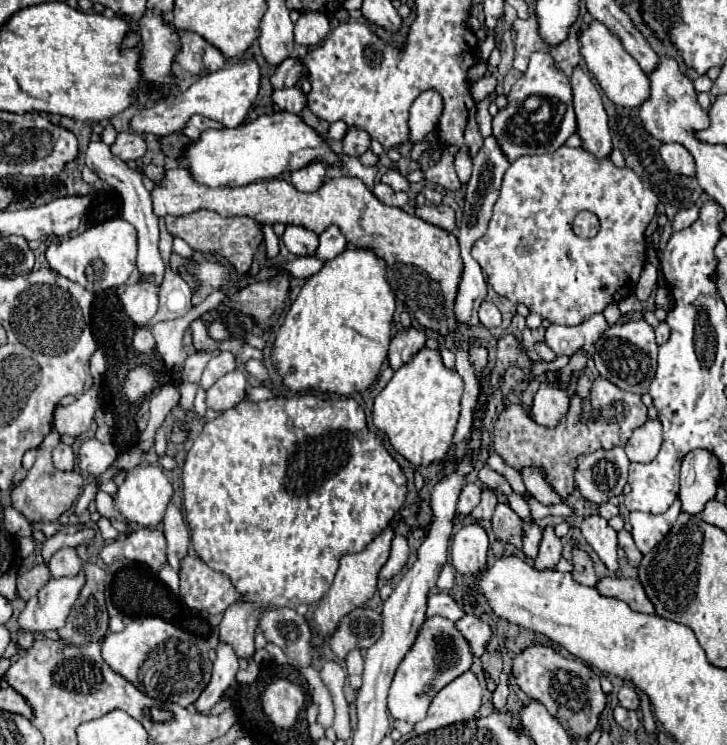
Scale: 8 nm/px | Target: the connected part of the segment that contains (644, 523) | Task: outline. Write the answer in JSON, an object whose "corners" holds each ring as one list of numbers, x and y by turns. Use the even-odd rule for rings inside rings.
{"corners":[[675,499,673,505,661,515,631,513,631,525,633,525,631,535,635,539,637,549,641,553,649,553,665,537,665,533,669,533,679,511,681,511,681,501]]}

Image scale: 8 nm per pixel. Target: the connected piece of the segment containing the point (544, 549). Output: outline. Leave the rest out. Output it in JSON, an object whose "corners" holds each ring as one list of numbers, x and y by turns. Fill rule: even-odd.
{"corners":[[547,525,539,545,539,555,535,557,533,565,537,565,537,569,555,569,555,563,561,557,561,549,561,539,555,535,555,529]]}

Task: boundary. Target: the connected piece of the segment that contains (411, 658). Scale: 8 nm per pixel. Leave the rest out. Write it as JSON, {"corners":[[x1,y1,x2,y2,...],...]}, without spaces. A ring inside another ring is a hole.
{"corners":[[427,617,423,627,419,629,411,649,407,651,407,655,403,657,403,661,399,663,397,671,395,671,395,677,393,677,393,683,389,687,389,701,387,701,387,707,389,707,389,713,391,717,395,719,401,719,401,721,407,721,411,725,415,725,417,721,421,721,427,713,427,707,429,703,433,701,433,697,447,685,451,683,453,679,457,679,461,673,469,671,471,669,471,663,473,663,473,653,471,653,471,647,467,643,467,639,461,635,461,631,455,627,453,621,445,619,445,617],[441,637,449,637,451,643,437,643,437,641,443,641],[449,649,451,653,457,655,455,663,447,669,439,669,439,653]]}

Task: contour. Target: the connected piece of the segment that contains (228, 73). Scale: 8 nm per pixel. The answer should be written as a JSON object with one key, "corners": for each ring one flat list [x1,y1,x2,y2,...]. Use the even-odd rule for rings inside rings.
{"corners":[[245,59,231,67,225,67,221,71,203,75,179,97,175,97,175,99,169,97,161,103,155,103,151,109,137,113,131,121,131,129,137,133,171,135,171,133,183,131,187,121,193,115,203,115,203,117,215,119,215,121,223,123,225,127,239,127,243,123,249,107,253,105,257,91,259,91,259,67,257,67,255,59]]}

